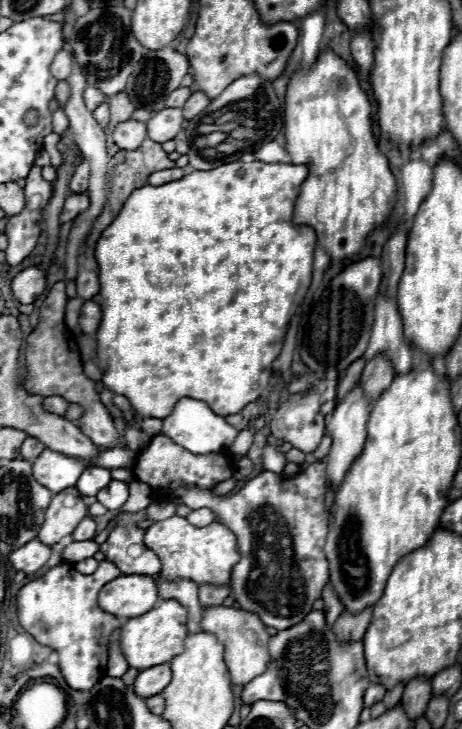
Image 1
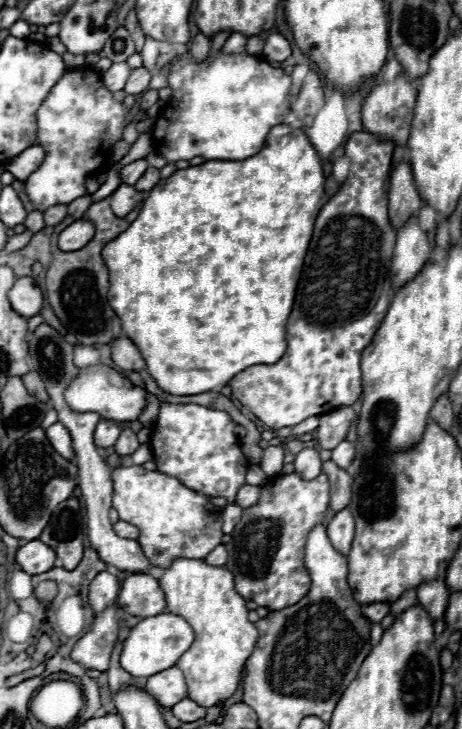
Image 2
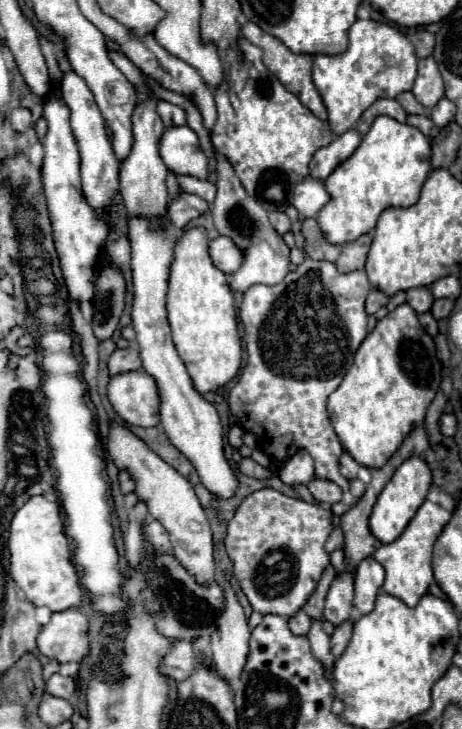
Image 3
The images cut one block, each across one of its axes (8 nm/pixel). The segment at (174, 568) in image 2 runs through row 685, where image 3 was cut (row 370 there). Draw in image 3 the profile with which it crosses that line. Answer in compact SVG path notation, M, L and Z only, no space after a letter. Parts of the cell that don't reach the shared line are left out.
M202 228L188 230L178 238L174 250L176 258L170 266L166 302L174 346L186 364L194 388L200 394L216 392L236 376L242 362L234 296L226 282L226 274L220 272L208 256L208 238Z

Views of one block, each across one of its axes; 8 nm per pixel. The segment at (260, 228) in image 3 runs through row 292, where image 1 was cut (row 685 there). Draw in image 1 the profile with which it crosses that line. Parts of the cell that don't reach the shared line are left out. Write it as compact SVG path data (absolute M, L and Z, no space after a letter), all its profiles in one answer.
M226 606L202 608L200 626L204 632L216 634L218 640L224 644L224 660L228 664L234 684L244 686L266 670L266 666L270 662L270 654L268 654L270 634L266 632L266 626L260 622L260 618L256 614L250 614L250 612L238 610L238 608L226 608Z

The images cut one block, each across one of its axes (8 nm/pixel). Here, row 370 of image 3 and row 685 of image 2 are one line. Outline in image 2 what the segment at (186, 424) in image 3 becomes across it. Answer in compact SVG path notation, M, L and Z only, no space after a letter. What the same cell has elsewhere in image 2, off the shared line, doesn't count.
M176 666L162 670L154 676L148 676L146 688L148 692L152 692L152 696L156 696L156 700L160 700L164 708L172 708L172 704L178 704L180 700L188 698L188 686L184 674Z

